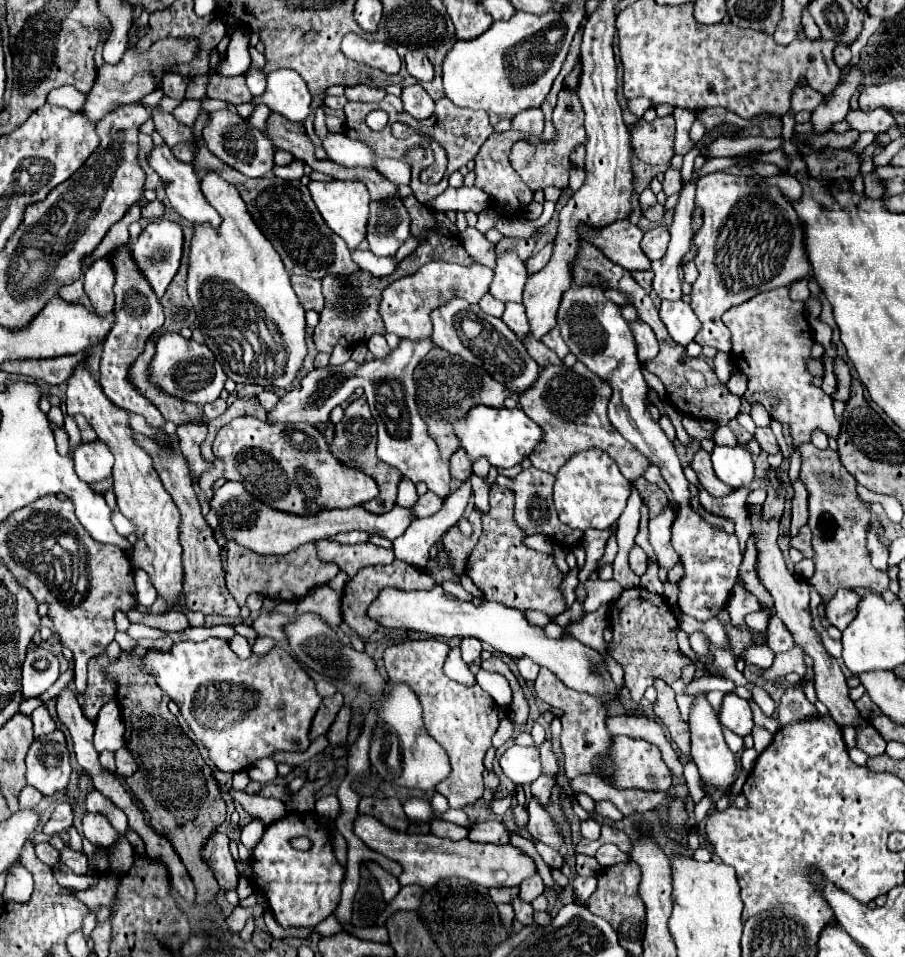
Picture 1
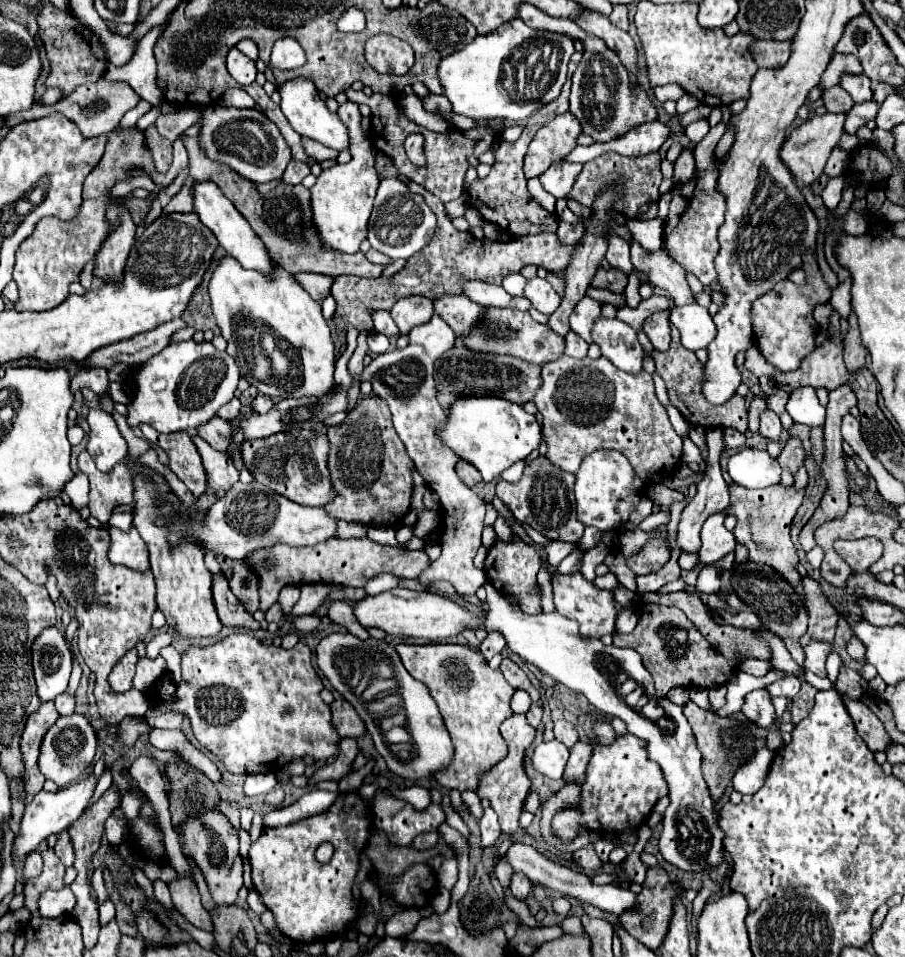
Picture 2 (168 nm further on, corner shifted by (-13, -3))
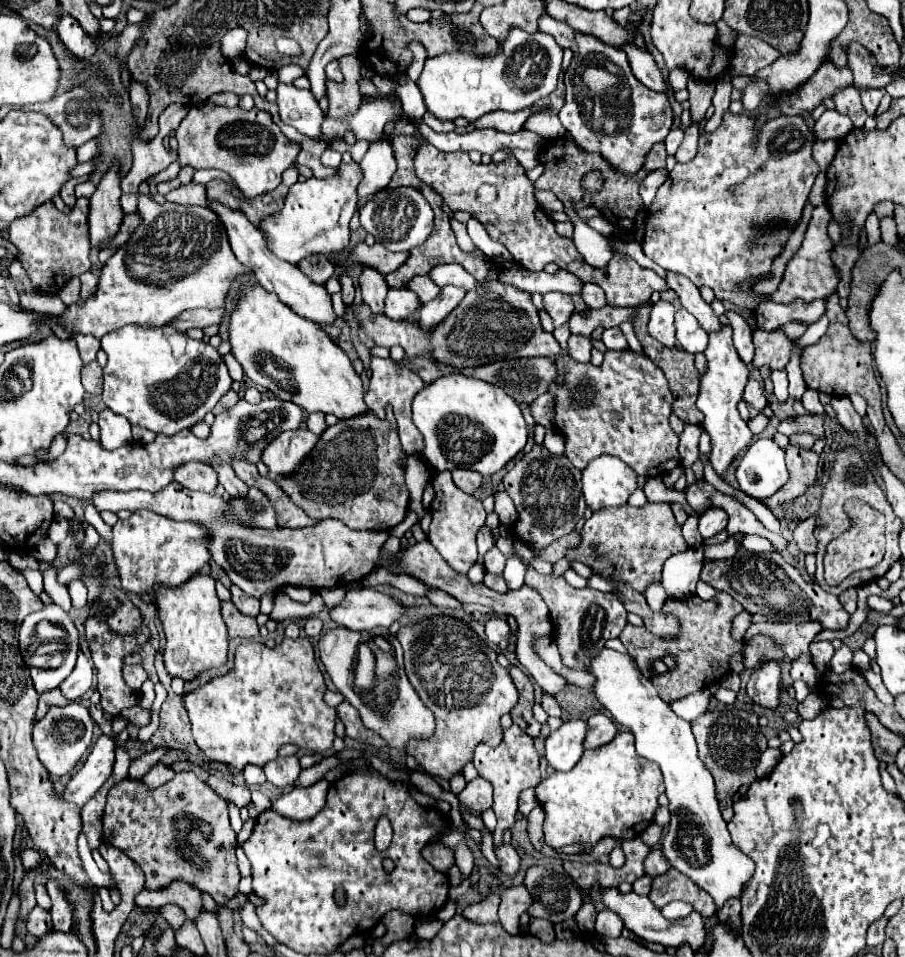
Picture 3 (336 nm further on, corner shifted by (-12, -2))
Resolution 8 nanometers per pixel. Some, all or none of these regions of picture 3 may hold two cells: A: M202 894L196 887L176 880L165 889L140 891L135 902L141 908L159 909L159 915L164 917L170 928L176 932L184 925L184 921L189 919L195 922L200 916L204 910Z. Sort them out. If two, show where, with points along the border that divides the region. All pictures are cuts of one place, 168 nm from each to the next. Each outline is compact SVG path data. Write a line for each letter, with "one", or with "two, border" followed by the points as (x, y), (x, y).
A: two, border (159, 909), (165, 904), (174, 903), (187, 918)

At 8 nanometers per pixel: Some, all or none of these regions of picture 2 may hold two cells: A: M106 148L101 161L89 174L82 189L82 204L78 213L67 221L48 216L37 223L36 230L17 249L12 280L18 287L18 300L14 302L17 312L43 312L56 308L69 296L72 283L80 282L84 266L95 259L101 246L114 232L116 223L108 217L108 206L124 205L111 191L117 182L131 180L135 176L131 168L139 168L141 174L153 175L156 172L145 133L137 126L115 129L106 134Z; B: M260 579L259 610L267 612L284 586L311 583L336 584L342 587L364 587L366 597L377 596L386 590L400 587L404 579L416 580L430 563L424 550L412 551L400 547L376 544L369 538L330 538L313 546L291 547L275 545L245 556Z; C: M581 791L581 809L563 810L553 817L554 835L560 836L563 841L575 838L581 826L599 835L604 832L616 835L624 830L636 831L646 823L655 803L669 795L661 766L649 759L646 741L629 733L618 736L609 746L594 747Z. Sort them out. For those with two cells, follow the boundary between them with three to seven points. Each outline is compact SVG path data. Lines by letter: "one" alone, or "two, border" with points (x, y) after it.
A: one
B: two, border (403, 579), (393, 573), (382, 572), (372, 577), (364, 586)
C: one

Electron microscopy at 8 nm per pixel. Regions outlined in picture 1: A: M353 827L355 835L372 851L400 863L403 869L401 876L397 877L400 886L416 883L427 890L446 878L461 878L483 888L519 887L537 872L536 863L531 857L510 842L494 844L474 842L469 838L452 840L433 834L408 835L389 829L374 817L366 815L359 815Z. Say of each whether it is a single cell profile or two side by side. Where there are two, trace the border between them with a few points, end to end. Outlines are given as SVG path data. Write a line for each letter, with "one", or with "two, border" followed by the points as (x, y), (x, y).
A: one

